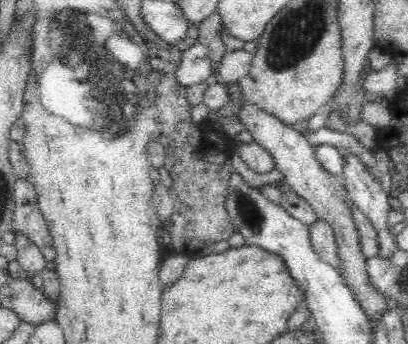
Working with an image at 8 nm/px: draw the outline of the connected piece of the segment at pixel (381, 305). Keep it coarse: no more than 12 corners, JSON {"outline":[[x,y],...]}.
{"outline":[[253,104],[235,113],[293,192],[333,227],[340,275],[377,324],[387,300],[366,256],[342,176],[307,136]]}

